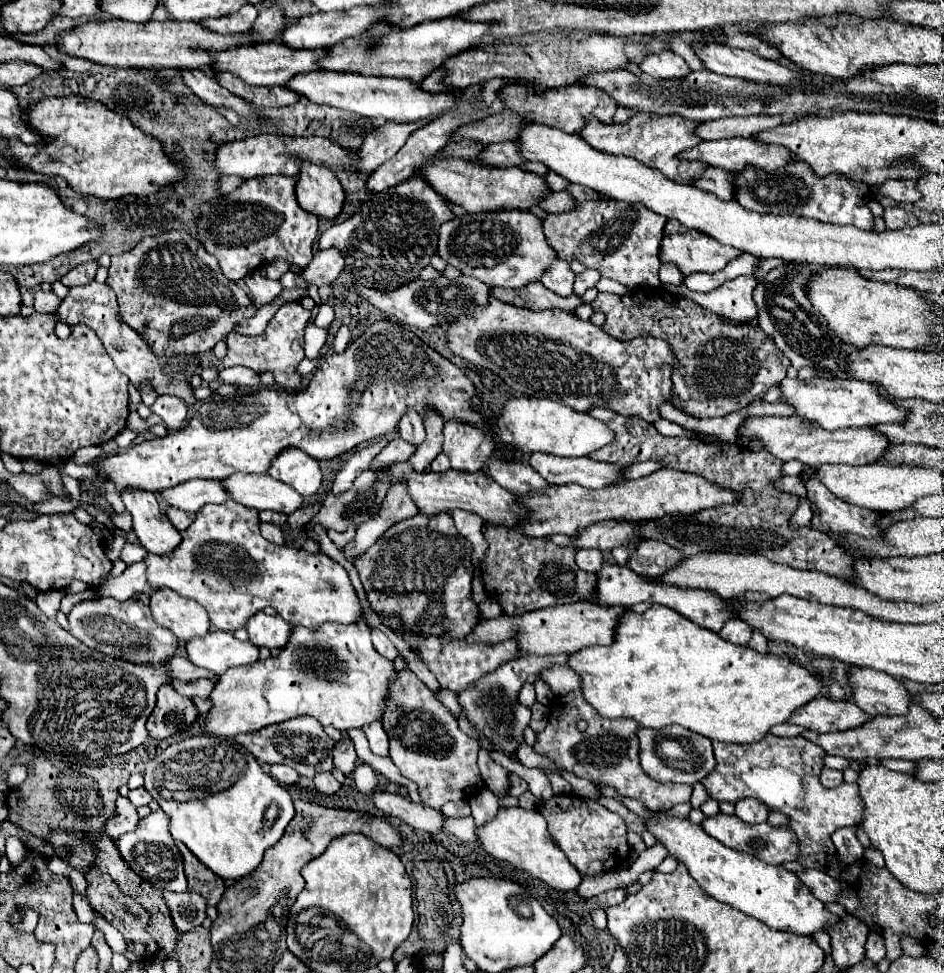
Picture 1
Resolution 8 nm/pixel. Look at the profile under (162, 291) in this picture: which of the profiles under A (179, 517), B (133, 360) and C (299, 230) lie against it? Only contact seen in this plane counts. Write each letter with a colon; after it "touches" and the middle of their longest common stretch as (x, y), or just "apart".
A: apart
B: touches (139, 333)
C: touches (215, 259)

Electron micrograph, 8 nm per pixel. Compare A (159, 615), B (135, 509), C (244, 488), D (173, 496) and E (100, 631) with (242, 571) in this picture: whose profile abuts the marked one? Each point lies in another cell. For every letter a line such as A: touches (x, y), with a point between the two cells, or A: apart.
A: touches (187, 597)
B: touches (168, 553)
C: touches (244, 505)
D: touches (211, 503)
E: touches (117, 599)

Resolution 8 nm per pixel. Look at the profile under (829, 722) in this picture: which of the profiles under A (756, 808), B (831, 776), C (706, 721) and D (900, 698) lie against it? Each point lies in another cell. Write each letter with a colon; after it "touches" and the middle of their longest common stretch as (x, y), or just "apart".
A: apart
B: apart
C: touches (805, 704)
D: touches (861, 709)

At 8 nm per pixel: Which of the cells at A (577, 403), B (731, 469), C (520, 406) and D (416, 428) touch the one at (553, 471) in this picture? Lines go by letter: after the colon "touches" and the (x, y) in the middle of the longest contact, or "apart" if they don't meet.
A: apart
B: touches (605, 461)
C: touches (556, 455)
D: apart

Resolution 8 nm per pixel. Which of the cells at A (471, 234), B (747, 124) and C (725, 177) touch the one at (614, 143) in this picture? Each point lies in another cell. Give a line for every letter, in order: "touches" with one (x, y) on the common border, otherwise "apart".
A: apart
B: touches (696, 134)
C: touches (699, 177)

